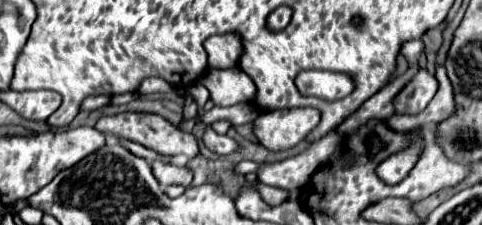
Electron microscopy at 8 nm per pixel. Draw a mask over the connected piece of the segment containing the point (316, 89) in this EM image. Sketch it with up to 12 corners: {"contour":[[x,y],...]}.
{"contour":[[302,71],[295,84],[300,93],[326,101],[354,90],[347,74]]}

